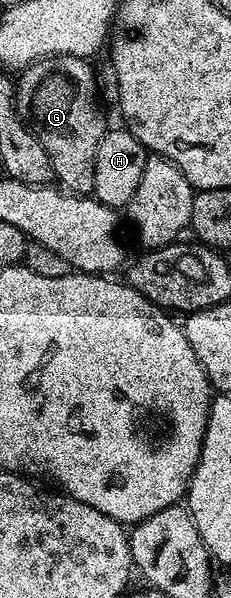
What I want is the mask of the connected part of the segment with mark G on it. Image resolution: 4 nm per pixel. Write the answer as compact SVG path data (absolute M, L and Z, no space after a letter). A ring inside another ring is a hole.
M54 54L52 58L32 62L20 71L16 79L17 111L53 161L54 179L66 191L82 196L92 195L95 188L95 148L107 129L107 123L97 111L97 78L89 65L86 59L77 58L74 54Z

